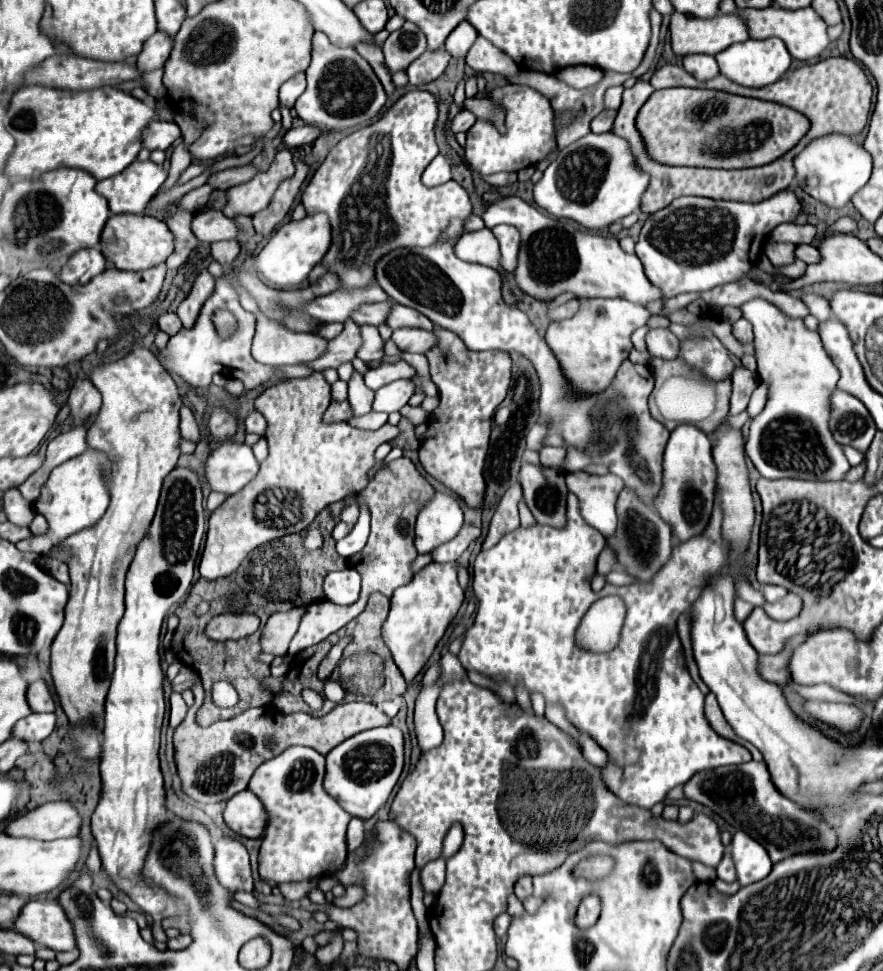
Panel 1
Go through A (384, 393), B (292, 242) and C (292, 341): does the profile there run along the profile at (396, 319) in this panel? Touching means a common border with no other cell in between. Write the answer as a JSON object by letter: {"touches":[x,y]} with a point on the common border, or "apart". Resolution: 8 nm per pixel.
{"A":"apart","B":"apart","C":"apart"}

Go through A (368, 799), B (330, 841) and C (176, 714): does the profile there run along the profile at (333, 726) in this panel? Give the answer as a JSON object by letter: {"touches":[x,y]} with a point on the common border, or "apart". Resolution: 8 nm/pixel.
{"A":{"touches":[349,738]},"B":{"touches":[280,753]},"C":{"touches":[184,718]}}

